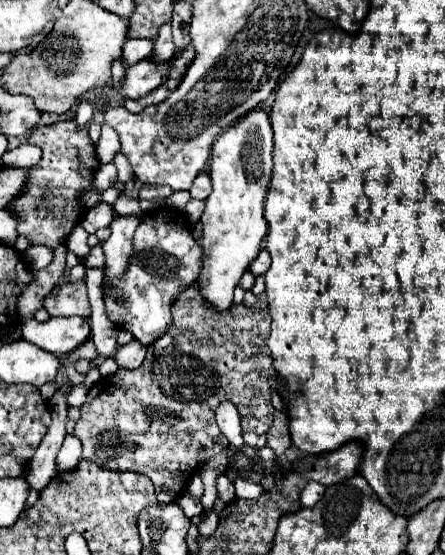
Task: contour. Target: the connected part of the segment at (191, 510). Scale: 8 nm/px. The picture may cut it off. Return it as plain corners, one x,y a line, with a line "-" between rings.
184,494
182,498
178,498
176,502
180,504
180,508
184,510
184,514
186,514
188,518
192,518
192,516
198,516
198,514
202,512
202,506
198,506
198,502
200,502
200,500
196,500
196,498
188,496
188,494

